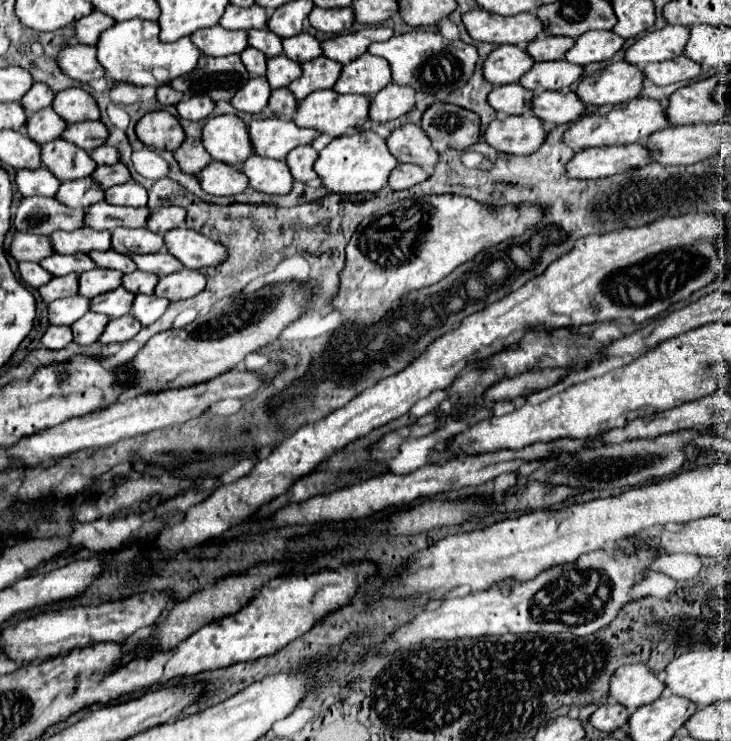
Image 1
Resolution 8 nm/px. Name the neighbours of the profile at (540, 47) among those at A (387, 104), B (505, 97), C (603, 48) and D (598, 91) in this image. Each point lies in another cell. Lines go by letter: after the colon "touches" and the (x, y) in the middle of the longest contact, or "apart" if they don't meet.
A: apart
B: apart
C: touches (568, 48)
D: apart

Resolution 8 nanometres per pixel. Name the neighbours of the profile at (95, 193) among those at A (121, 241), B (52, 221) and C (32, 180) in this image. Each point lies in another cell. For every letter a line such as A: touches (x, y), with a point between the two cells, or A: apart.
A: apart
B: touches (67, 205)
C: touches (57, 189)

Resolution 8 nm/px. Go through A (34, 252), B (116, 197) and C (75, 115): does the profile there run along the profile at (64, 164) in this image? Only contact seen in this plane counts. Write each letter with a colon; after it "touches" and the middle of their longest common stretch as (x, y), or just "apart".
A: apart
B: apart
C: apart

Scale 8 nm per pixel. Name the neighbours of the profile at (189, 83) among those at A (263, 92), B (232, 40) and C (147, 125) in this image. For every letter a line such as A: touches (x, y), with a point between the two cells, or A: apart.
A: touches (239, 89)
B: touches (219, 56)
C: apart

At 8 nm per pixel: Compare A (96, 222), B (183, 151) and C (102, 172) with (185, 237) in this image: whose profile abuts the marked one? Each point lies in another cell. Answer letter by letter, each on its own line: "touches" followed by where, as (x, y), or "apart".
A: apart
B: apart
C: apart

